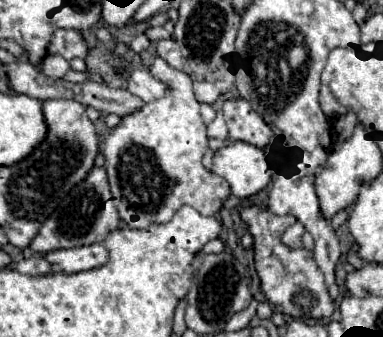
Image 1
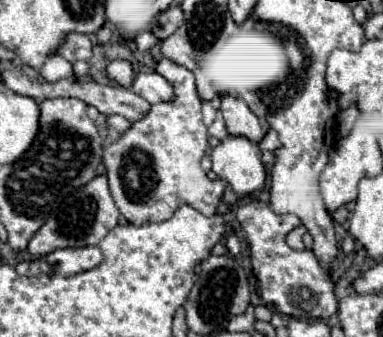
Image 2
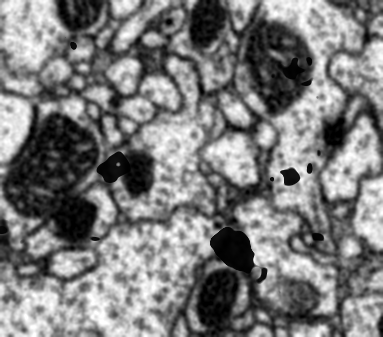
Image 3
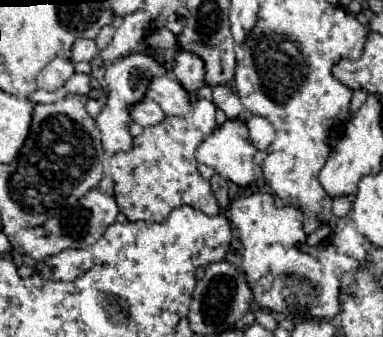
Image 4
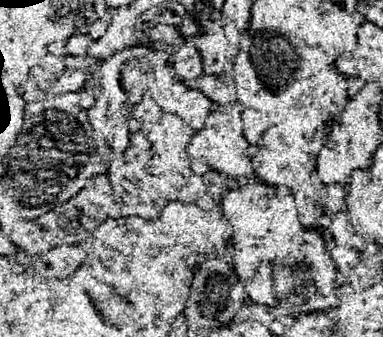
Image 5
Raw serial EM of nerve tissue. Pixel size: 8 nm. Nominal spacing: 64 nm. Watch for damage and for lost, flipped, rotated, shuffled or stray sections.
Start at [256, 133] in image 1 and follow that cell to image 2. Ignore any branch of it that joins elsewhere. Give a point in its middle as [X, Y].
[240, 120]

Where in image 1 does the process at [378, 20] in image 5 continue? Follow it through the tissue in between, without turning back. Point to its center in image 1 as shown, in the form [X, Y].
[377, 26]

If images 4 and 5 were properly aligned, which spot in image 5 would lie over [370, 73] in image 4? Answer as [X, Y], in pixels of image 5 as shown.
[363, 66]

